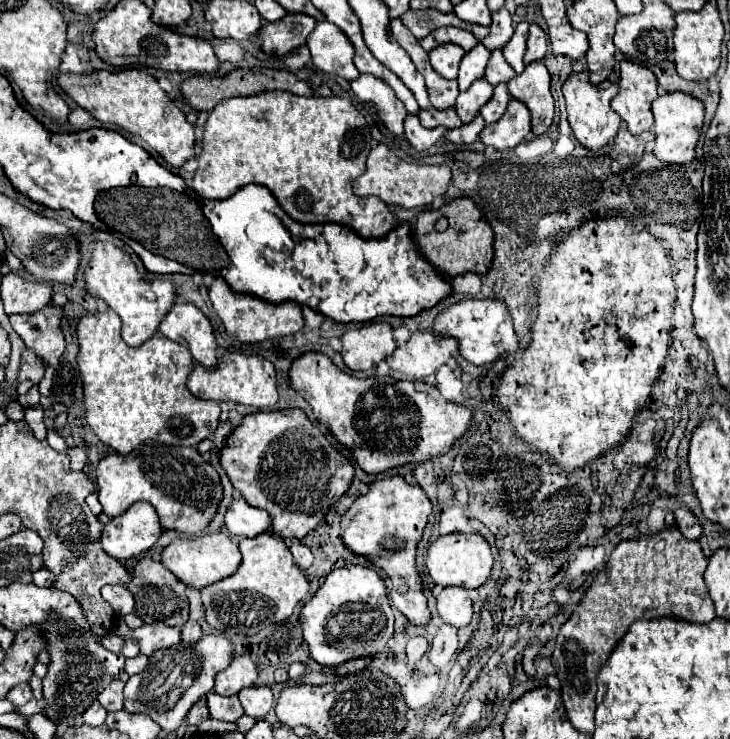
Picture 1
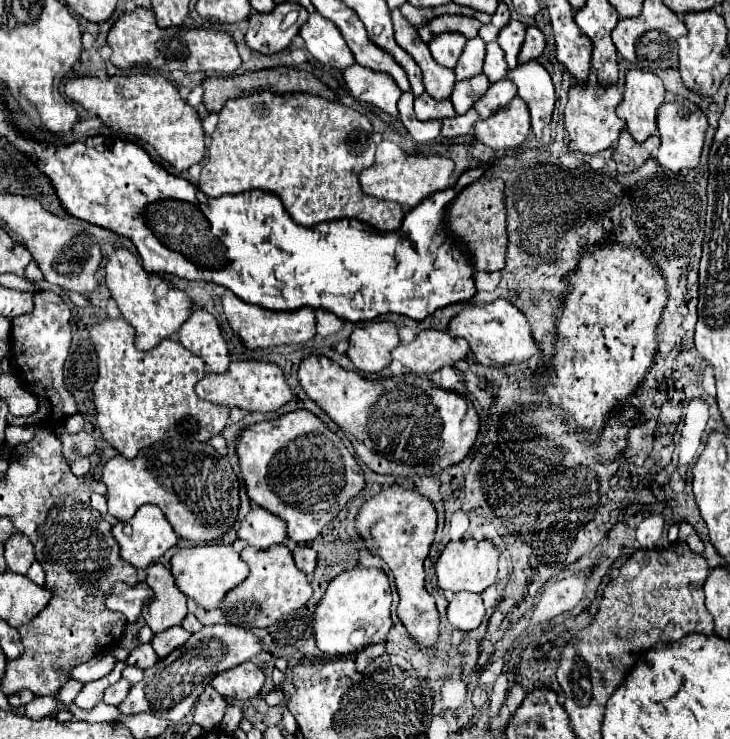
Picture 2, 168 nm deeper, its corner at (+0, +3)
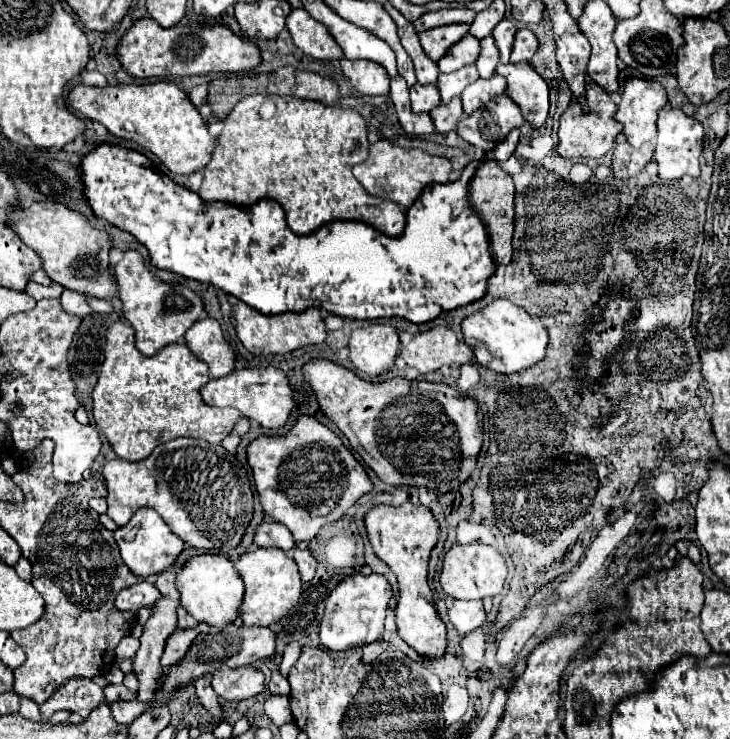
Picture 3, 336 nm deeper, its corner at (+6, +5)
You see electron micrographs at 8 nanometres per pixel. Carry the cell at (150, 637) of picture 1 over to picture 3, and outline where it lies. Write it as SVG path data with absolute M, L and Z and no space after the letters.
M178 629L174 635L170 635L170 641L166 641L166 649L164 649L164 655L162 655L162 667L168 669L176 663L180 663L184 659L184 655L188 653L190 645L194 643L198 631L182 631Z

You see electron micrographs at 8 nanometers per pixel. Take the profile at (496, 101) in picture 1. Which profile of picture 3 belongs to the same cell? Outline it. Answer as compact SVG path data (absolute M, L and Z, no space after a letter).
M492 75L490 79L478 79L474 81L466 91L462 91L462 103L464 103L464 113L474 113L478 107L482 107L486 101L492 97L504 93L506 89L506 79L500 75Z

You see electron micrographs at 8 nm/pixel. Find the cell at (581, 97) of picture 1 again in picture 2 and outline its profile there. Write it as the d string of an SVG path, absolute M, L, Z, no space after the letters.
M594 71L590 73L586 83L572 85L568 91L568 103L564 109L564 125L570 135L568 147L572 151L580 151L586 155L596 155L596 153L612 147L612 143L618 141L618 135L624 129L624 121L618 119L618 115L614 113L620 99L622 99L622 93L618 91L618 87L616 85L610 85L610 87L598 85Z

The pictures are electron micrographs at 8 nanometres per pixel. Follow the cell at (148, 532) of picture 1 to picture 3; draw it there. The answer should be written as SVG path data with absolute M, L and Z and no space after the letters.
M138 509L138 513L130 519L128 525L114 531L114 539L120 547L120 555L122 555L124 563L138 577L158 575L158 573L166 571L168 567L172 567L176 563L178 555L184 549L184 541L180 541L178 535L174 535L170 531L170 527L162 521L162 517L158 517L158 513L154 513L152 509Z

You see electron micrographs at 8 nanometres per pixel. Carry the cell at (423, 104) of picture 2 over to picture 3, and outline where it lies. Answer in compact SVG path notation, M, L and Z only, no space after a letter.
M416 83L416 85L410 87L410 101L412 101L412 111L414 111L414 113L430 111L430 109L434 109L436 105L440 105L438 87L436 87L436 85Z

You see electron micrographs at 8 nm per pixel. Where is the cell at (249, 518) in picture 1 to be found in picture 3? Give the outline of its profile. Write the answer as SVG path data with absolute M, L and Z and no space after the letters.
M266 519L266 521L256 529L254 545L258 545L258 547L278 547L278 549L282 549L282 551L290 551L296 543L294 543L292 533L290 533L284 525L278 525L276 521Z

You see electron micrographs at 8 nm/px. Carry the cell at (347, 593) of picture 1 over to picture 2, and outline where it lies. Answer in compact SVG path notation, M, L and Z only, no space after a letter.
M356 567L352 571L340 573L330 581L326 595L314 611L316 647L328 657L342 657L358 653L366 645L382 643L392 627L390 603L390 581L382 569Z

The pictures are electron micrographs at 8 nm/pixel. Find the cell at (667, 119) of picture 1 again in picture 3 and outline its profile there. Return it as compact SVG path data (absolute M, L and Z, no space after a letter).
M666 107L660 111L654 159L658 163L658 175L662 181L674 181L684 175L698 177L700 175L698 159L700 159L702 149L704 149L704 127L696 119L684 115L680 109L672 109L672 107Z

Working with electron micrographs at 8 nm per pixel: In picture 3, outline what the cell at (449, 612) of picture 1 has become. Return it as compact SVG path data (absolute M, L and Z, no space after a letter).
M454 601L448 615L450 615L450 623L456 627L460 635L480 629L486 621L482 601Z

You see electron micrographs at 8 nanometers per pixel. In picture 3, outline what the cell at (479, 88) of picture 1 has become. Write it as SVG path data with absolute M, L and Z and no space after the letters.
M468 65L468 67L462 67L454 73L440 73L438 77L438 89L440 89L440 97L442 97L442 103L450 101L452 97L460 95L470 83L474 83L478 79L478 71L476 71L476 65Z

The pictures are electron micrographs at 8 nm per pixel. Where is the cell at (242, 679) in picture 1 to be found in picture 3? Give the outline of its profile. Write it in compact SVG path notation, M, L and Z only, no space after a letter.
M222 665L214 671L212 687L226 701L250 699L264 691L264 673L252 665L238 669Z

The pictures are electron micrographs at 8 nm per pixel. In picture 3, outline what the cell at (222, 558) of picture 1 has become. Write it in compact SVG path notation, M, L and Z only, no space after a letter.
M198 555L192 557L176 579L176 589L180 591L182 607L198 621L206 623L218 629L224 629L226 625L232 625L238 619L238 609L242 605L244 597L244 583L238 577L238 571L224 555Z

